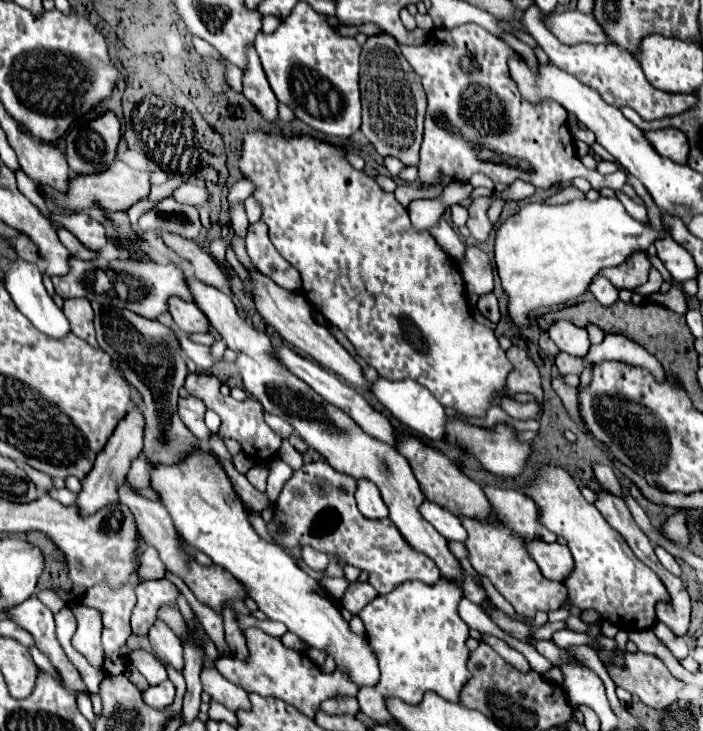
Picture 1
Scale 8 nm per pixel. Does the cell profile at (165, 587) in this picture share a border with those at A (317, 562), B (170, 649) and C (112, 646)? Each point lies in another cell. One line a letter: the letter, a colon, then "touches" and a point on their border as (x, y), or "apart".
A: apart
B: touches (150, 626)
C: touches (132, 609)

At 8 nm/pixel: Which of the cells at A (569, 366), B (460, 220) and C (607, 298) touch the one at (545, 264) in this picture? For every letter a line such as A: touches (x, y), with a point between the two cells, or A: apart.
A: apart
B: apart
C: touches (591, 281)

